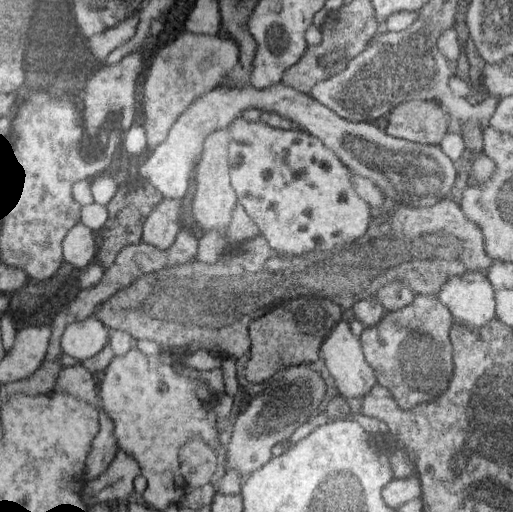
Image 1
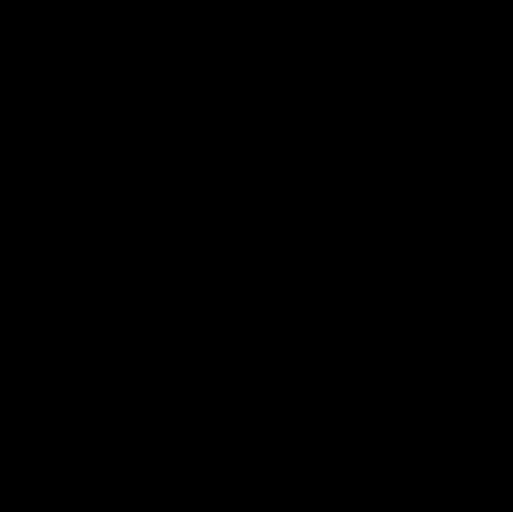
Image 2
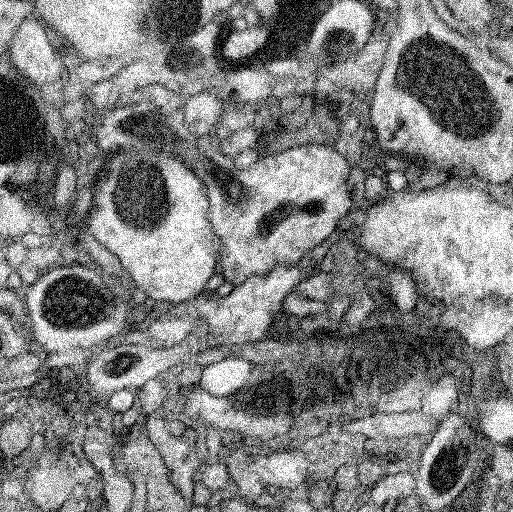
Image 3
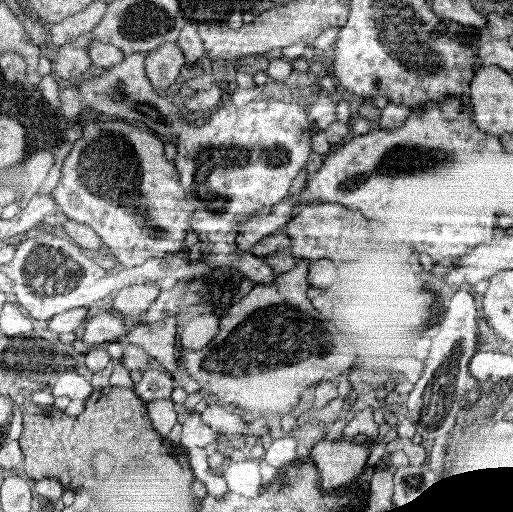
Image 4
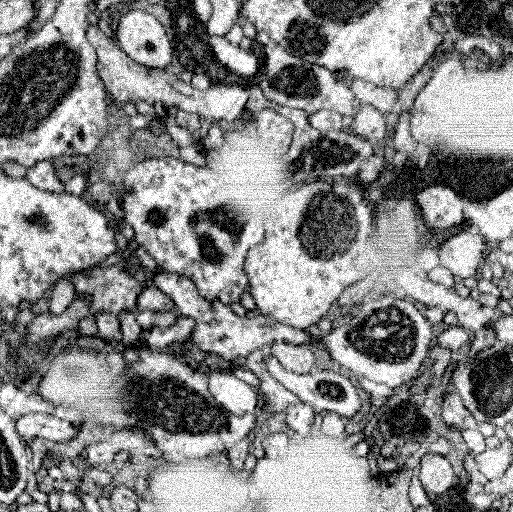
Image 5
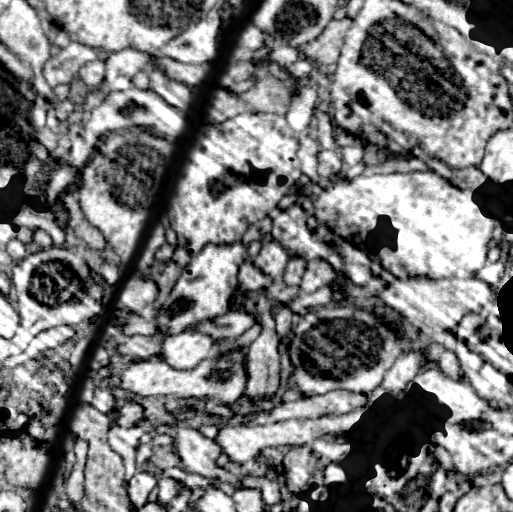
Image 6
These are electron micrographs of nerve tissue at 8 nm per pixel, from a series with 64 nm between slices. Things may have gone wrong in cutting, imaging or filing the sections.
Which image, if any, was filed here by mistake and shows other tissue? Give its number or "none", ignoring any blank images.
1

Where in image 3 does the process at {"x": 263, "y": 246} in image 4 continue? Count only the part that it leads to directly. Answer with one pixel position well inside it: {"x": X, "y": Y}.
{"x": 318, "y": 288}

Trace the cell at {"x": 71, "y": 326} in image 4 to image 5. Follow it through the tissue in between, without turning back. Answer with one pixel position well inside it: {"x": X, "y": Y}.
{"x": 380, "y": 390}

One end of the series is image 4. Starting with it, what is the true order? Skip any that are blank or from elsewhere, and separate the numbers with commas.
4, 5, 3, 6

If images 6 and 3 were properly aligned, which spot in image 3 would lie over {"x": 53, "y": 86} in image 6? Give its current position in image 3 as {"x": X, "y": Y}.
{"x": 62, "y": 107}

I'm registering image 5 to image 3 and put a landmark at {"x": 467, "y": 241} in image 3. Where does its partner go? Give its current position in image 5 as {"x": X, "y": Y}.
{"x": 1, "y": 240}

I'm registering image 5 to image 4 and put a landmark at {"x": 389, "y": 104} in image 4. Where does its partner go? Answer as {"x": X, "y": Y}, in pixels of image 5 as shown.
{"x": 47, "y": 162}

